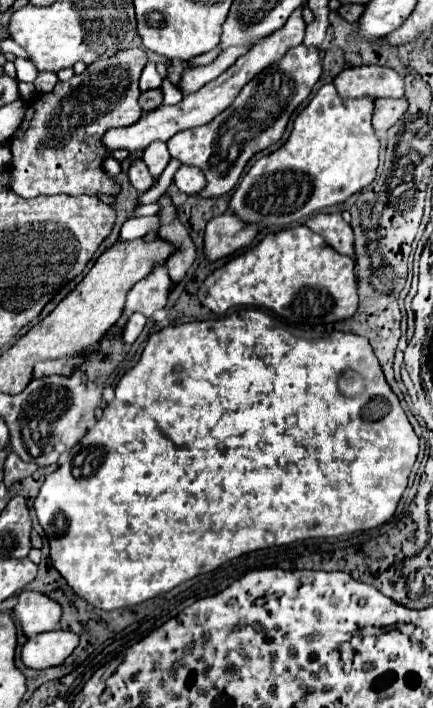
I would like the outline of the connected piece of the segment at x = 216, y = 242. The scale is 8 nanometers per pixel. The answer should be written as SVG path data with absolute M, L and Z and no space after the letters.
M230 212L212 218L204 232L206 260L214 262L218 258L234 254L236 250L248 246L254 240L256 232L258 232L258 228L242 224L242 220L238 220L238 216L230 214Z

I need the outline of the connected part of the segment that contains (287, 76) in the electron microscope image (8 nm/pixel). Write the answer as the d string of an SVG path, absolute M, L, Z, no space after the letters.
M304 44L290 48L278 64L266 68L250 84L246 84L238 98L212 122L174 134L168 142L172 158L178 158L188 166L198 166L204 172L208 184L200 192L202 196L222 196L230 192L236 186L246 162L256 152L282 138L292 112L308 98L320 74L322 64L318 48Z

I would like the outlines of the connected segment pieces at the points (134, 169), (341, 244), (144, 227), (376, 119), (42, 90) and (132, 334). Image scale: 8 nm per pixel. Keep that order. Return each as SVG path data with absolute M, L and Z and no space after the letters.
M140 158L130 162L128 178L130 178L130 184L132 184L132 186L134 186L138 192L146 192L146 190L152 186L150 172L146 172L146 164L144 164Z
M316 214L306 220L306 226L320 234L336 252L346 256L354 254L352 228L342 220L340 214Z
M157 215L130 218L122 224L118 242L124 242L124 240L136 240L136 238L140 238L140 236L144 236L144 234L151 231L158 232L159 226L160 218L158 218Z
M378 98L374 100L374 114L372 114L372 128L376 134L386 132L390 126L396 124L396 120L402 118L406 112L408 102L404 98Z
M40 72L38 78L34 80L34 86L36 86L38 94L46 94L56 86L56 82L58 82L58 78L54 72Z
M132 312L132 314L128 316L128 322L124 324L124 326L126 326L126 328L124 328L124 342L126 342L126 344L132 344L132 342L140 336L144 324L146 324L146 316L140 314L140 312Z

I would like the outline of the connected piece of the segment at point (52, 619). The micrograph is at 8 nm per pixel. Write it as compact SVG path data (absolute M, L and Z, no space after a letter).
M30 590L18 594L18 604L14 606L12 612L26 636L36 636L40 632L56 630L58 620L62 616L58 602L50 600L46 594Z

